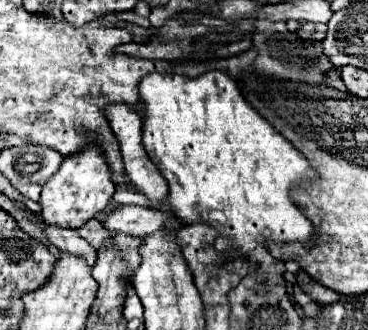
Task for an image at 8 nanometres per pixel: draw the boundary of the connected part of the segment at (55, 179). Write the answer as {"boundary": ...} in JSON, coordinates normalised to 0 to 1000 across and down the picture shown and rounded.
{"boundary":[[[231,403],[231,415],[236,439],[215,464],[171,476],[160,518],[111,573],[106,615],[122,676],[209,694],[247,658],[258,658],[258,645],[280,639],[313,585],[313,555],[302,548],[296,494],[291,476],[274,464],[274,439],[258,439],[253,403]]]}

